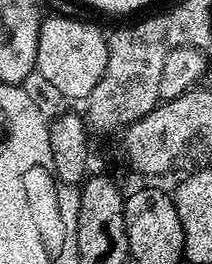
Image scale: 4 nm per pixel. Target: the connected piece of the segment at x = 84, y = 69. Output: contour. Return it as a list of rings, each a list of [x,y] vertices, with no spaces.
[[[48,18],[40,24],[38,32],[37,75],[41,74],[64,98],[87,100],[90,92],[98,88],[102,72],[106,72],[108,39],[92,22],[80,18]]]

